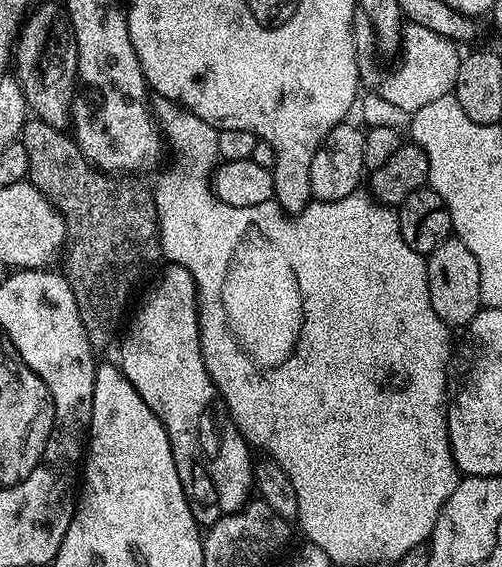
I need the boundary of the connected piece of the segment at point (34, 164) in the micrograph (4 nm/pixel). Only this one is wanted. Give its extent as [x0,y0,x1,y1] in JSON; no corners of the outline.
[22,120,161,348]

